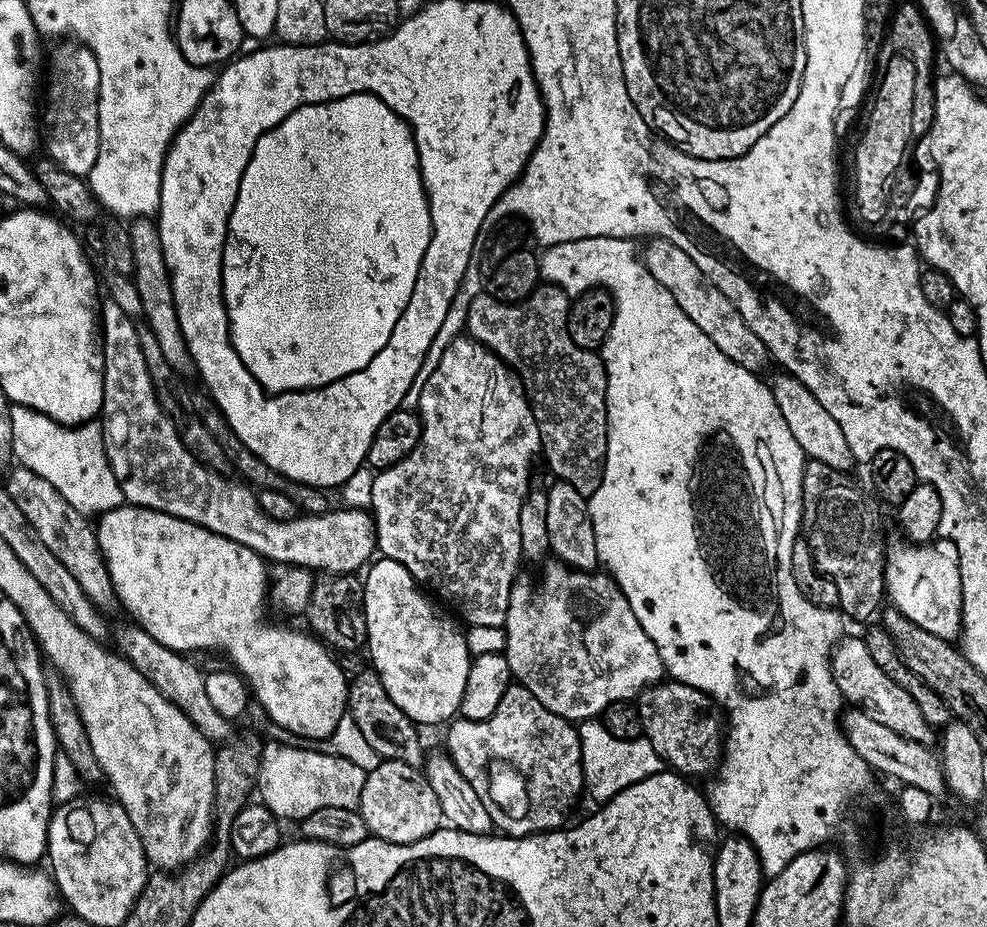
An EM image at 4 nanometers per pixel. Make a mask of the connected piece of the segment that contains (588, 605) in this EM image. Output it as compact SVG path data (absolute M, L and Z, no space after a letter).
M559 562L545 563L543 568L540 593L533 598L532 604L513 602L506 614L503 630L508 637L503 655L515 683L530 690L546 710L573 722L592 722L611 704L620 700L635 701L644 689L665 679L664 663L654 642L646 630L642 630L638 618L634 618L634 610L630 610L626 594L622 594L607 572L577 570Z

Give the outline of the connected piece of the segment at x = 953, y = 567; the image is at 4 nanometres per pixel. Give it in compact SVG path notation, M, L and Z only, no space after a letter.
M907 538L899 539L889 539L884 549L884 591L891 607L906 614L906 618L916 626L922 626L922 630L930 630L930 634L938 634L943 640L955 641L962 632L962 578L960 561L956 559L952 545L947 542L918 544Z

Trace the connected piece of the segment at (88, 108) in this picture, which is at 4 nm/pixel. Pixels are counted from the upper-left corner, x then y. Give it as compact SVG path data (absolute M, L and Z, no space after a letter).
M68 38L46 60L48 89L42 92L42 144L48 147L47 159L75 176L87 178L98 162L100 127L98 126L98 94L100 75L98 58L88 45Z

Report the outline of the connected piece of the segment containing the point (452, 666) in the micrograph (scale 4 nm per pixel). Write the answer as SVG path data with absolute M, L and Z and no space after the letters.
M380 558L367 572L368 577L365 575L362 580L368 627L366 652L372 655L371 667L379 674L382 686L386 686L386 694L390 694L394 706L398 706L398 710L402 710L402 714L406 714L418 726L443 725L451 721L460 711L467 675L472 666L473 657L468 651L465 629L455 619L452 621L446 613L436 609L437 601L412 577L406 566Z

